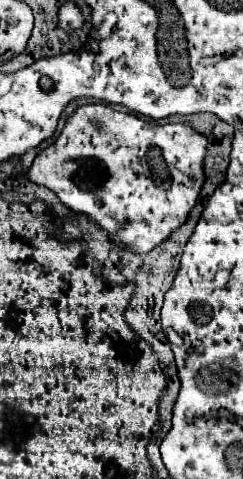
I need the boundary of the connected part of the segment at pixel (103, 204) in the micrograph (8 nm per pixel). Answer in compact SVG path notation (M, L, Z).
M87 103L87 105L79 107L79 109L67 119L67 123L65 123L65 133L61 133L53 145L49 145L47 149L43 149L43 151L35 157L35 161L33 161L33 165L29 167L29 171L27 171L25 177L27 177L31 183L35 183L35 185L43 185L43 187L51 189L51 191L59 197L59 201L61 201L67 209L71 209L73 213L77 213L77 215L87 215L93 225L97 225L99 229L103 229L103 231L109 233L111 243L115 243L117 247L123 247L125 251L135 253L135 255L147 255L153 247L157 247L157 245L161 245L165 239L169 239L169 235L171 235L173 231L177 231L177 229L187 221L191 209L197 205L199 195L201 195L201 189L203 189L203 183L205 183L205 169L203 169L205 155L207 155L207 139L205 139L205 135L197 133L197 131L191 129L189 125L183 125L183 123L155 125L155 123L147 123L147 121L143 121L143 119L131 115L131 113L115 111L115 109L111 109L109 105L103 105L103 103L95 103L95 105L93 105L93 103Z

